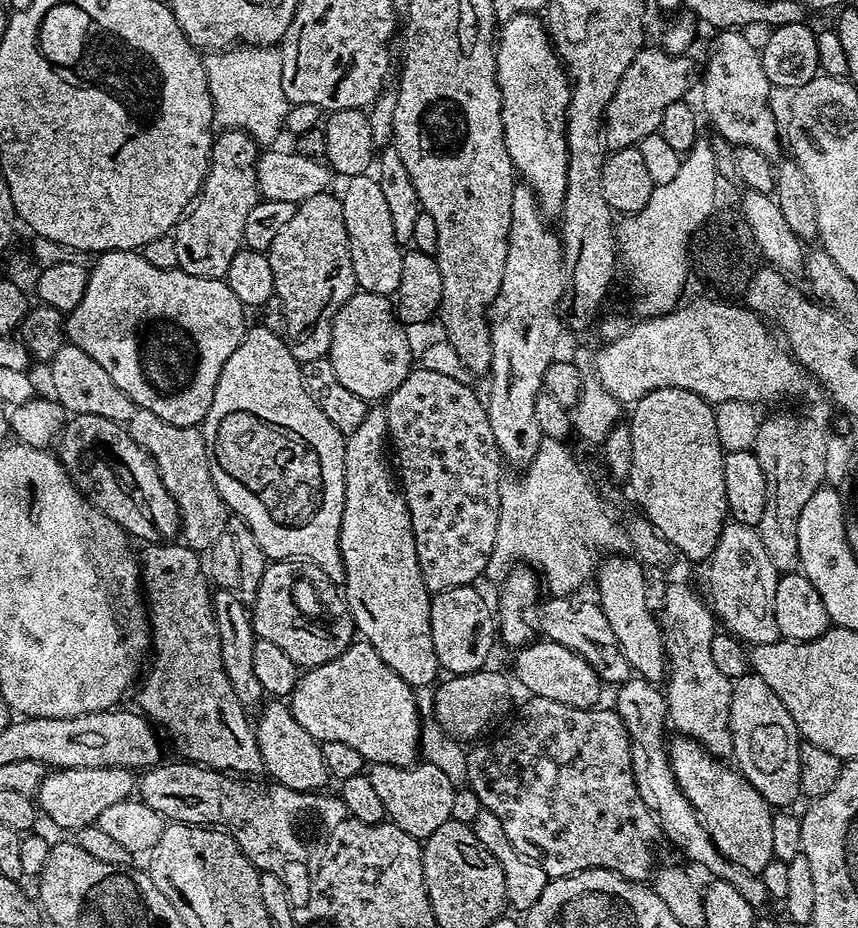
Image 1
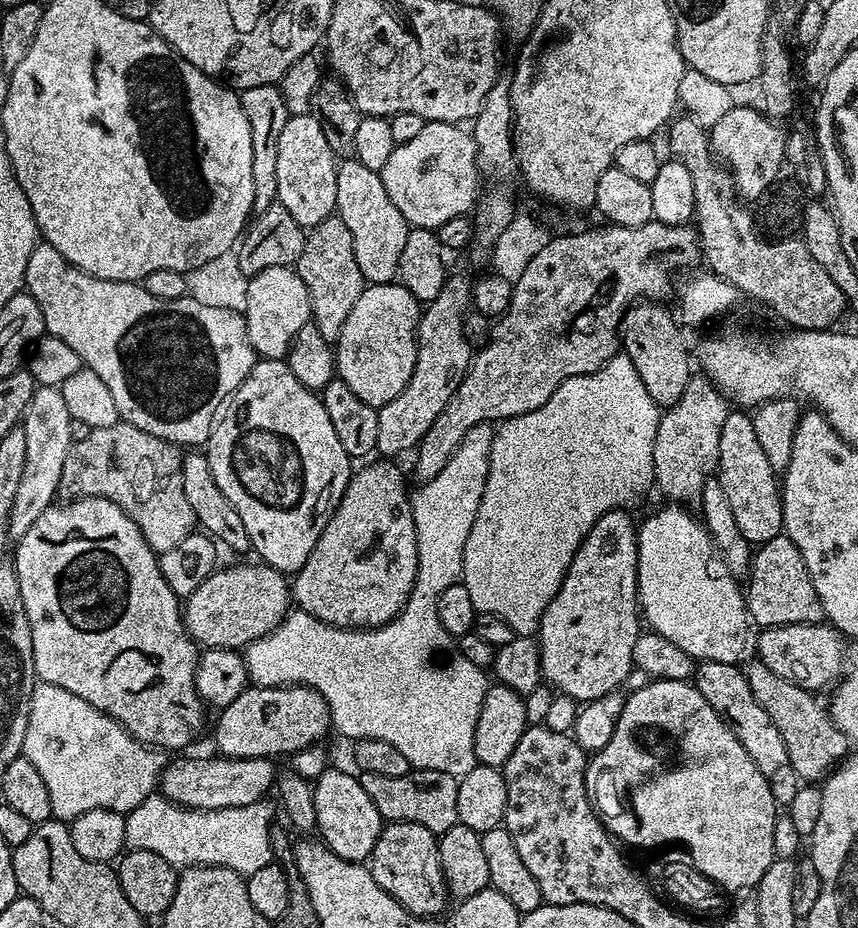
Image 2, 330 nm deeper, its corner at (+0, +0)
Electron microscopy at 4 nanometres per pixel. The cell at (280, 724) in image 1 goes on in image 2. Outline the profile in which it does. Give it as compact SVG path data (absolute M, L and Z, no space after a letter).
M329 766L321 776L316 777L312 789L316 832L322 843L343 860L367 861L386 821L378 814L378 806L370 802L366 790L362 790L359 775L351 776L336 766Z

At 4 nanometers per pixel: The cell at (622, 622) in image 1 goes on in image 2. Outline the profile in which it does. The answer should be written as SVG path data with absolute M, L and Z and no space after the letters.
M703 661L695 669L694 683L702 698L714 706L714 710L722 717L728 725L732 727L732 733L746 746L746 754L754 758L754 766L762 770L762 774L769 778L775 777L775 772L785 771L788 763L786 754L786 742L782 742L782 734L778 734L778 726L770 722L770 714L758 706L754 694L750 694L748 679L745 678L743 671L739 667L735 668L735 663Z

